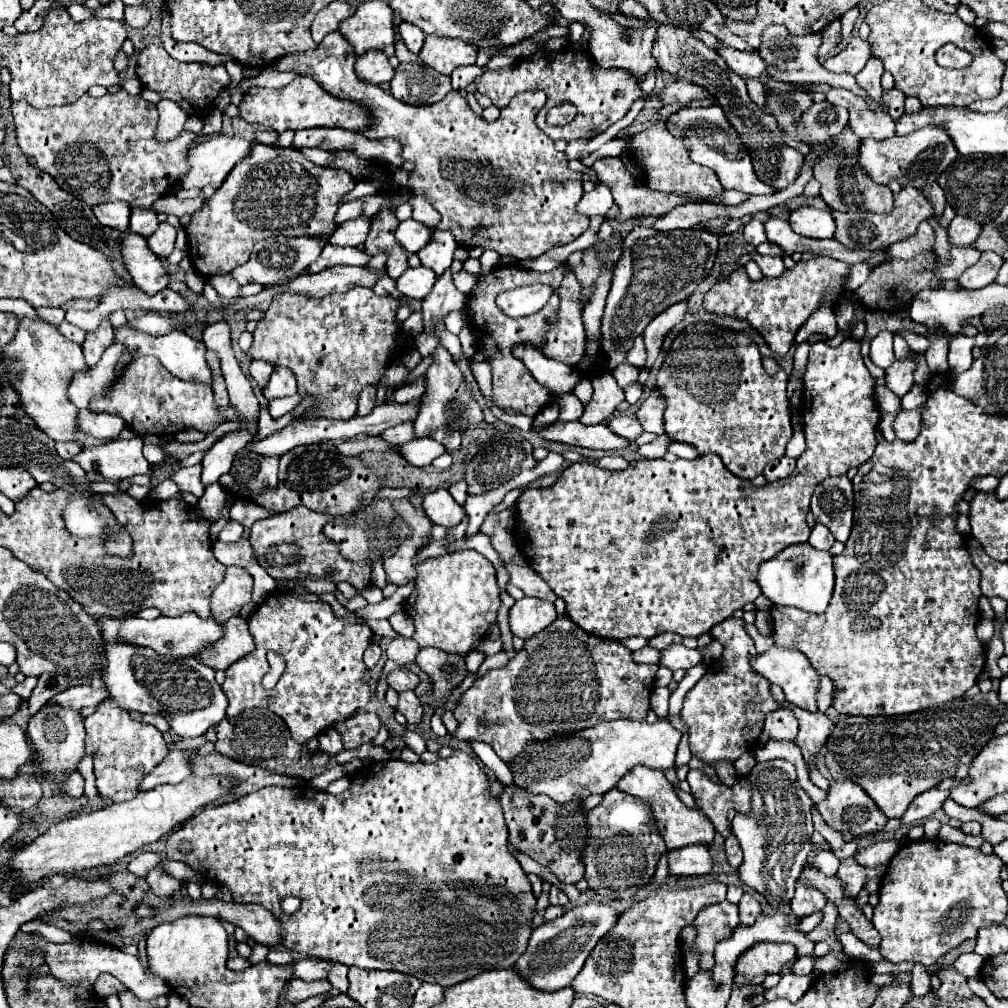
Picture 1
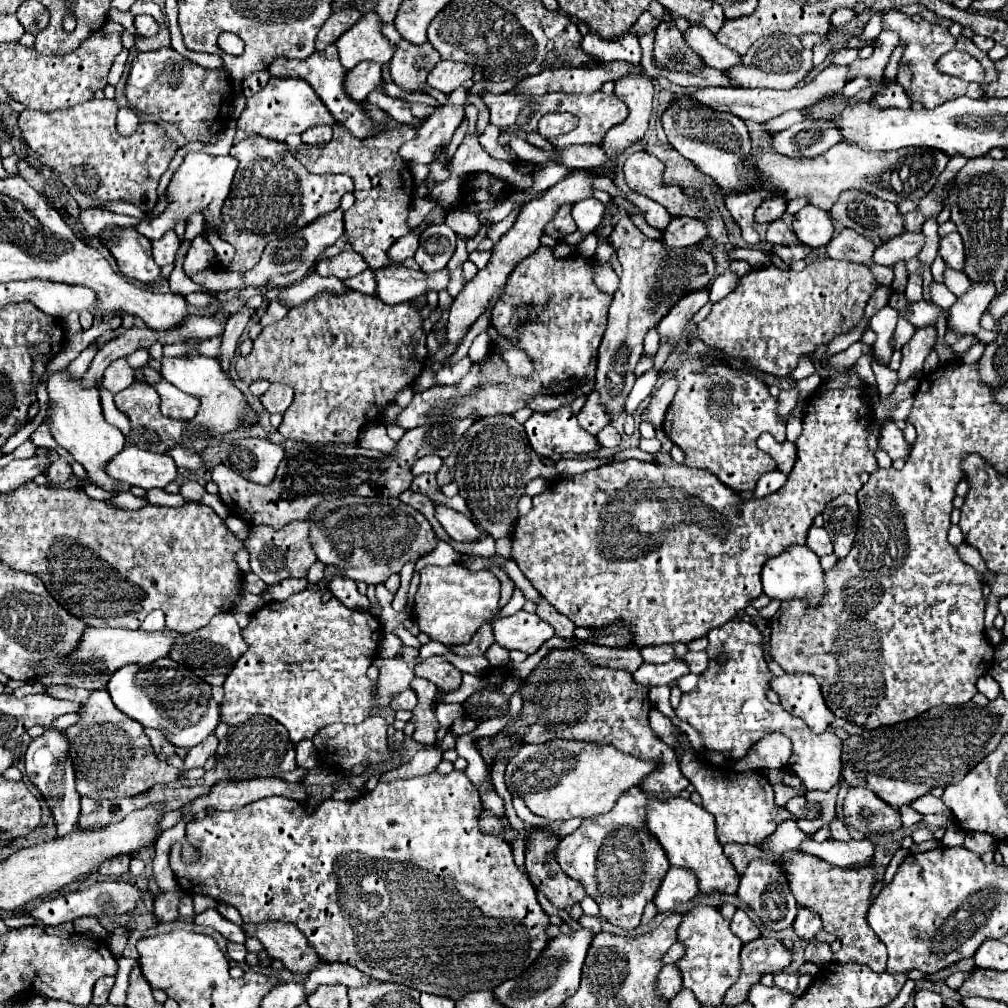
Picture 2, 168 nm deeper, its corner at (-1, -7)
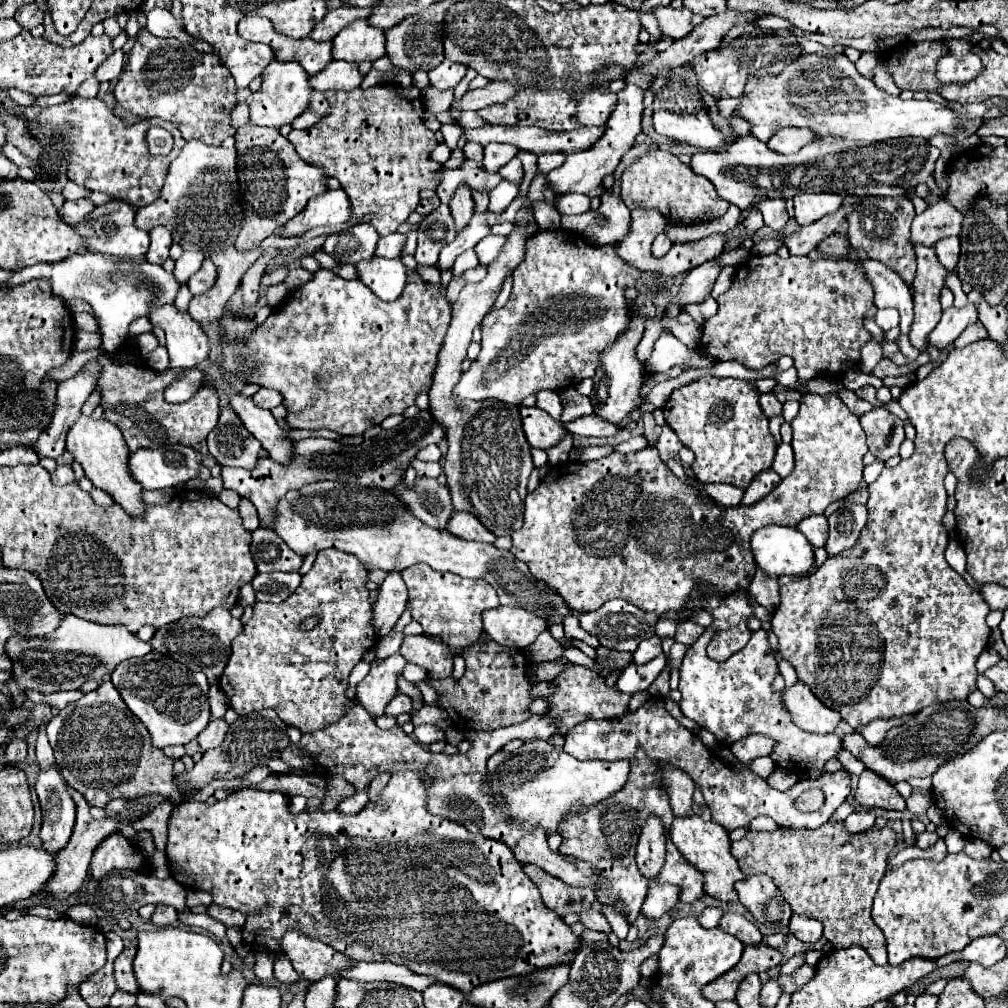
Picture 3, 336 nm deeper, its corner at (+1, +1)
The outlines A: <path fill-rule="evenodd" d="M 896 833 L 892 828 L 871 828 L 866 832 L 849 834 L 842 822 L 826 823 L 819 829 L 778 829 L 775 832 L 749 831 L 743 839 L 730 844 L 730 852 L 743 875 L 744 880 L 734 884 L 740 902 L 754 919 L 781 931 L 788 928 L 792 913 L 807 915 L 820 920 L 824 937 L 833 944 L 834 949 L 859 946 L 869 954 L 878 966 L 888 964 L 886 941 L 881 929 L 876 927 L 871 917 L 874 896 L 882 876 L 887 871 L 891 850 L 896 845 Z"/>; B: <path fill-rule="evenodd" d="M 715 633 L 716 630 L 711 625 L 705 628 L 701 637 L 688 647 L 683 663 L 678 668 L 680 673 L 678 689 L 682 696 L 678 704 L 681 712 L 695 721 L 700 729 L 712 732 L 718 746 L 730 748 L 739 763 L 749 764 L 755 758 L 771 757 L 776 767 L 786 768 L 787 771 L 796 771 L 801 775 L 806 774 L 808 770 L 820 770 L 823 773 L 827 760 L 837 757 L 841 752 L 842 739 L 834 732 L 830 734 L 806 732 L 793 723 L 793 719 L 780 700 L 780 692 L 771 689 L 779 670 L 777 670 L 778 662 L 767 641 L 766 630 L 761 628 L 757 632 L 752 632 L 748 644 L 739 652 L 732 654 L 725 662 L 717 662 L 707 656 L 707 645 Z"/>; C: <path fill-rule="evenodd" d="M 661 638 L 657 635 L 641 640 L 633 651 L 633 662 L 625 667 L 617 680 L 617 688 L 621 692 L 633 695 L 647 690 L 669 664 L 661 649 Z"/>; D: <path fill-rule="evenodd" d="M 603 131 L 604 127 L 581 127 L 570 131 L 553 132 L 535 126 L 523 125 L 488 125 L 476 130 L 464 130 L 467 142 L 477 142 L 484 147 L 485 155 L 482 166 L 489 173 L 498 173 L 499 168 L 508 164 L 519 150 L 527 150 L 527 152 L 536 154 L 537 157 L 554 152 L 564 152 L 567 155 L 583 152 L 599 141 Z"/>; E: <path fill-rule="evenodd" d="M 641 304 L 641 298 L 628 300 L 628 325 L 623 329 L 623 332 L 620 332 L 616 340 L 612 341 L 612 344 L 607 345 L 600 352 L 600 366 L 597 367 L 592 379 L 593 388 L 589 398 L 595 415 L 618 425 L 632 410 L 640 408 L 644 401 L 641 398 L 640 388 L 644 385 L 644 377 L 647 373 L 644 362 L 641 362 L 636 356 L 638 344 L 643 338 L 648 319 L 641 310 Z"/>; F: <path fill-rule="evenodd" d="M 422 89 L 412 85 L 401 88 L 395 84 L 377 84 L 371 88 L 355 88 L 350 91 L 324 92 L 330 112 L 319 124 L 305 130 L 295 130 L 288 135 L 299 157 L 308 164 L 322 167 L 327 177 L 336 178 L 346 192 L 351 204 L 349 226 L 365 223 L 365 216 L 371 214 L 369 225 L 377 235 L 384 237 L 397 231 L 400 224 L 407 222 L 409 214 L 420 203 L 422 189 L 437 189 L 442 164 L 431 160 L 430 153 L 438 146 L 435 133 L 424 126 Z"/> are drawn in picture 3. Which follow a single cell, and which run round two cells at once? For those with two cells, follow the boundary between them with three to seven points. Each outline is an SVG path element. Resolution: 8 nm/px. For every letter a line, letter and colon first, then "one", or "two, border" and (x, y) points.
A: two, border (745, 877), (759, 872), (768, 875), (790, 906), (792, 912)
B: two, border (728, 747), (746, 735), (762, 733), (768, 735), (775, 742), (770, 754), (771, 756)
C: two, border (661, 653), (644, 663), (633, 662)
D: two, border (483, 146), (490, 141), (506, 142), (511, 143), (518, 150)
E: one
F: one

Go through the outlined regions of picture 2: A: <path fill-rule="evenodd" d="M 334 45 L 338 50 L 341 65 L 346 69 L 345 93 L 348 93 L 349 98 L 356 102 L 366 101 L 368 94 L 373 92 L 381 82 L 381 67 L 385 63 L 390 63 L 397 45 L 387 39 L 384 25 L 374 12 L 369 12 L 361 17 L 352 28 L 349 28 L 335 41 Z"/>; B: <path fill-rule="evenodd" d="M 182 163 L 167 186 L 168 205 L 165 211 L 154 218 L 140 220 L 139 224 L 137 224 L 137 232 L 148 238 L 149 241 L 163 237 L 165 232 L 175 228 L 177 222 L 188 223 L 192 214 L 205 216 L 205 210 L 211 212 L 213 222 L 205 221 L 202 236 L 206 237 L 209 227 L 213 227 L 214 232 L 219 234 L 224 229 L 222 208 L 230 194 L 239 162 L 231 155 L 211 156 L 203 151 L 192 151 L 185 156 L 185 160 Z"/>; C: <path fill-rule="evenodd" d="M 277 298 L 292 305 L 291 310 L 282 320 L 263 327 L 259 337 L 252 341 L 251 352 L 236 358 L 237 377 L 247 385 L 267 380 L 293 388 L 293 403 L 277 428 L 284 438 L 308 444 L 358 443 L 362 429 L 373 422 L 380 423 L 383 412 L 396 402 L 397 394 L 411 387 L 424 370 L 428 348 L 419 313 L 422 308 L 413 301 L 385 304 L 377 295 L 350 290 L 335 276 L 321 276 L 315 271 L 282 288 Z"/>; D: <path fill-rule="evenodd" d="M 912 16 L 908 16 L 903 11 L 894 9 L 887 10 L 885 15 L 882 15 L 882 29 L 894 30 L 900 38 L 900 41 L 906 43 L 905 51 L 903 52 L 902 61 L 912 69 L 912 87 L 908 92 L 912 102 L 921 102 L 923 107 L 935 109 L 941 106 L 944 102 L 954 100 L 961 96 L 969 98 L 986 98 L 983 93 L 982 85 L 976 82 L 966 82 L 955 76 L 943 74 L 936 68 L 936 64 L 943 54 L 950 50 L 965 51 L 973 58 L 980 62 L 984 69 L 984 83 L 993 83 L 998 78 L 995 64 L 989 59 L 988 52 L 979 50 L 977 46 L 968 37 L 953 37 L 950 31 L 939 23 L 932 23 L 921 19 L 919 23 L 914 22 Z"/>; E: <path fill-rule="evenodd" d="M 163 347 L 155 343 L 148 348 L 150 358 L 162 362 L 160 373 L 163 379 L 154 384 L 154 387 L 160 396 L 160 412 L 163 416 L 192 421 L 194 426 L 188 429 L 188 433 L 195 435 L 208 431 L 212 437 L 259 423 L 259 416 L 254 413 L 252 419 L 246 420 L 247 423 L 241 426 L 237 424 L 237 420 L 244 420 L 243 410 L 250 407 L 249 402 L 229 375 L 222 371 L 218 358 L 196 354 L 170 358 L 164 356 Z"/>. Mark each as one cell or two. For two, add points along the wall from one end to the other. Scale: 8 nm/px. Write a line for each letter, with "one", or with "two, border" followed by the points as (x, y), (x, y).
A: two, border (381, 65), (376, 61), (363, 60), (346, 70)
B: one
C: two, border (348, 290), (341, 294), (316, 294), (311, 299), (307, 299), (292, 307)
D: one
E: two, border (163, 379), (197, 398), (199, 401), (198, 409), (192, 421)

